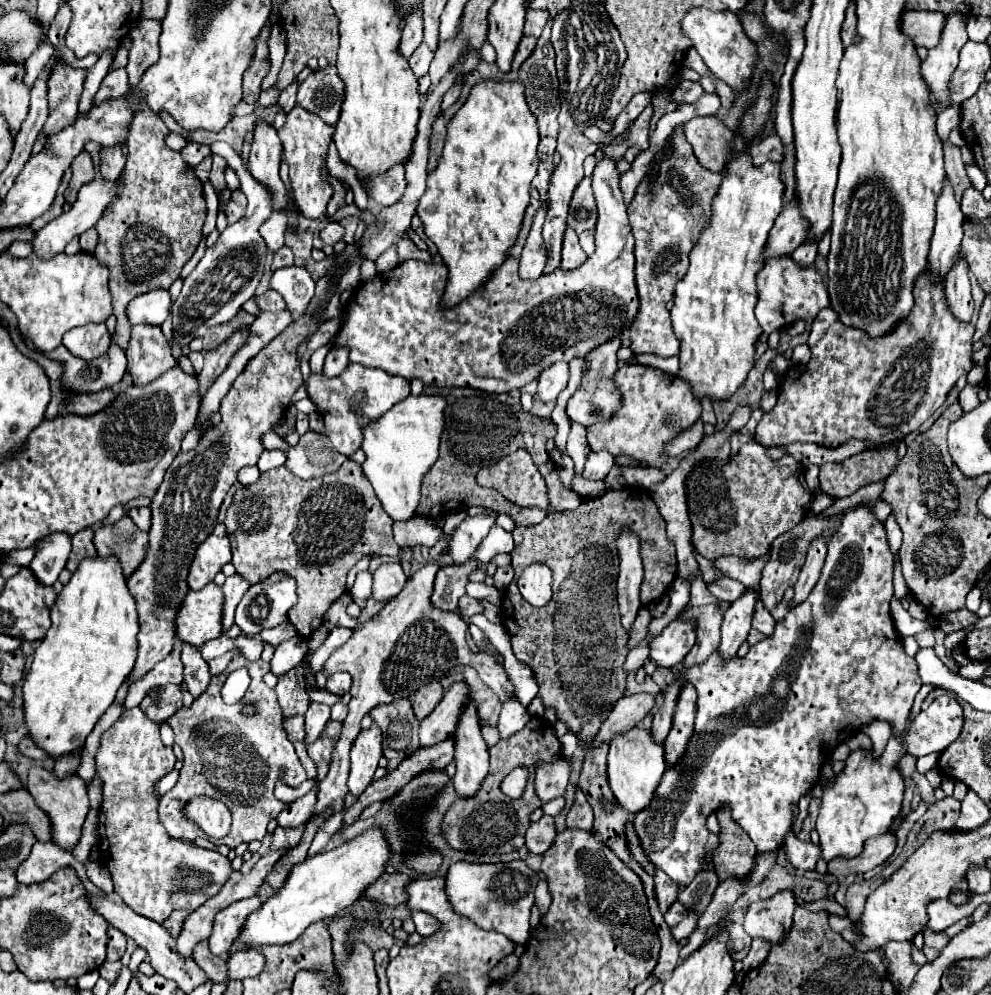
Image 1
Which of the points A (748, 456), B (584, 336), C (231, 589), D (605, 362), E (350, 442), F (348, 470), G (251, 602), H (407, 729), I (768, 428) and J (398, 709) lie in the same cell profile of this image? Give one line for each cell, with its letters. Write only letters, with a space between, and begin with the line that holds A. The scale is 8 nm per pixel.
A
B
C
D
E
F
G
H J
I

